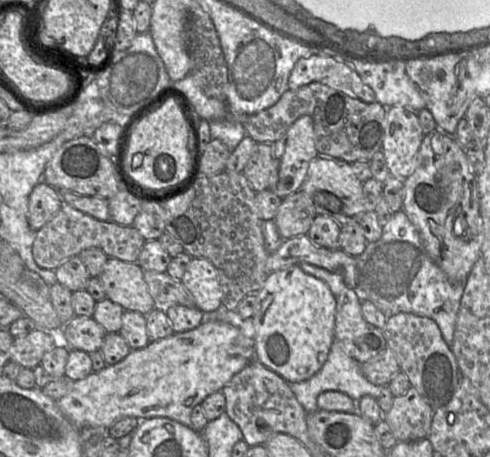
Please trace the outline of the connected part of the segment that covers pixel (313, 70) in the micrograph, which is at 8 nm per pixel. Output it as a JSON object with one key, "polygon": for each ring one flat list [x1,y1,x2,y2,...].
{"polygon":[[326,51,326,57,304,57,299,59,288,78,288,88,297,89,312,82,350,93,365,103,375,102,374,91,364,84,351,65,354,59]]}

